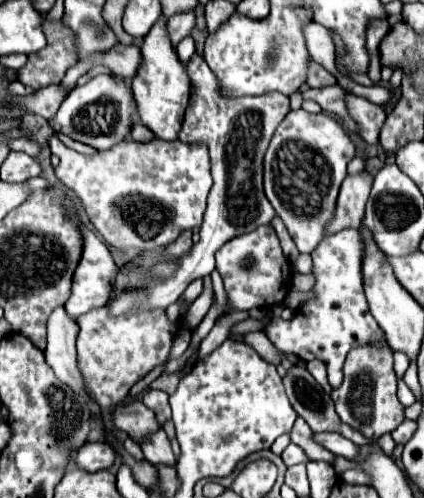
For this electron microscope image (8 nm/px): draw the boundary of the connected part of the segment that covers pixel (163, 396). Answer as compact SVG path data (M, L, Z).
M149 389L143 395L143 403L157 415L157 421L163 425L171 419L171 407L169 407L169 395L165 391L153 391Z

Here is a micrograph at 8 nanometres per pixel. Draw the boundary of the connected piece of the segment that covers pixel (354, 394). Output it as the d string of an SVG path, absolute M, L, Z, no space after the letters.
M377 343L353 347L343 365L343 383L331 391L337 415L343 423L359 429L365 437L373 439L391 433L403 423L405 407L397 399L397 379L393 373L393 351Z

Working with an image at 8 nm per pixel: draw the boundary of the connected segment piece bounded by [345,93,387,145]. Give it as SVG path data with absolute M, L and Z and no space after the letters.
M347 93L345 97L347 97L345 99L347 111L357 125L361 139L367 141L369 145L377 145L379 143L379 131L387 119L387 113L379 105L373 105L363 97L357 97L351 93Z

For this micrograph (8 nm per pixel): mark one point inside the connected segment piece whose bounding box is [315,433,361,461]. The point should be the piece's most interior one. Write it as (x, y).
(336, 443)

